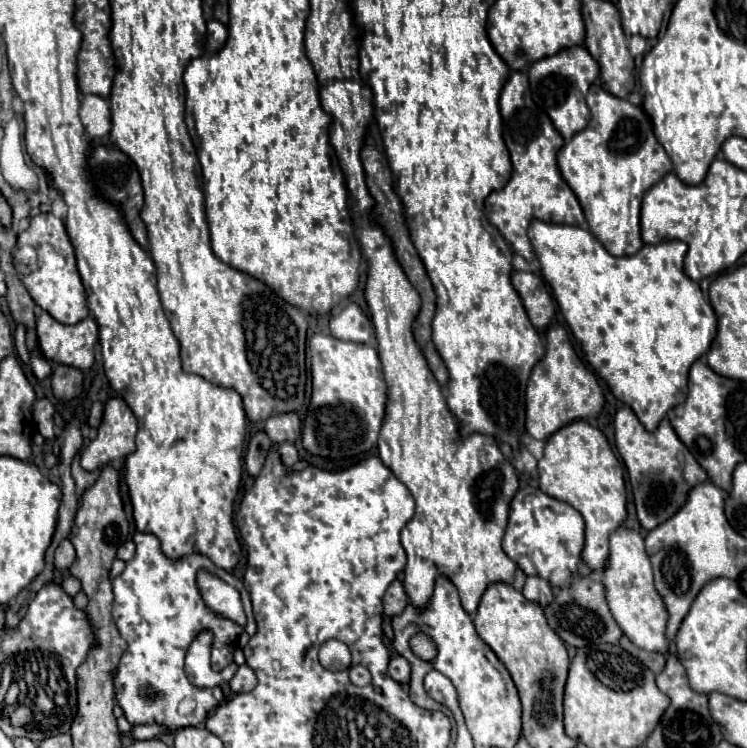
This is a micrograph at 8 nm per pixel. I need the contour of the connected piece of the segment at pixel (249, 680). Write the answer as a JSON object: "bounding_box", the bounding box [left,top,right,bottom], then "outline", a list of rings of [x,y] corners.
{"bounding_box":[230,665,256,693],"outline":[[[242,665],[242,667],[238,667],[238,671],[236,671],[236,675],[232,677],[232,681],[230,681],[230,687],[232,687],[232,691],[236,691],[236,693],[246,693],[246,691],[252,691],[254,687],[256,687],[256,675],[254,675],[254,671],[248,667],[248,665]]]}

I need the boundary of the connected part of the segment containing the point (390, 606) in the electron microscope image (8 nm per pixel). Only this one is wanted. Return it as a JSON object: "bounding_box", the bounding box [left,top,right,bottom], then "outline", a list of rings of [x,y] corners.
{"bounding_box":[384,579,408,617],"outline":[[[396,579],[390,583],[390,587],[384,595],[384,615],[388,615],[388,617],[400,615],[406,605],[408,605],[408,595],[406,595],[402,583]]]}

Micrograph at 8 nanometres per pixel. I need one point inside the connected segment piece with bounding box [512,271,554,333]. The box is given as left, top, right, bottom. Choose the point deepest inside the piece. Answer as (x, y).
(539, 306)

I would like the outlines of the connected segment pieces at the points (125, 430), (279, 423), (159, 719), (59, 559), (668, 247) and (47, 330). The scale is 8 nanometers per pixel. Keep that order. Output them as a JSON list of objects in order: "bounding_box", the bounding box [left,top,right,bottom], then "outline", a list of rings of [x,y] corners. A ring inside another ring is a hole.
[{"bounding_box":[80,397,138,471],"outline":[[[112,397],[106,403],[102,425],[98,427],[98,437],[82,451],[80,465],[86,471],[94,471],[116,459],[124,459],[136,451],[134,435],[138,431],[136,417],[124,405],[120,397]]]},{"bounding_box":[264,411,300,445],"outline":[[[294,411],[272,415],[264,423],[264,431],[268,433],[272,443],[276,443],[276,445],[284,443],[284,441],[296,443],[300,439],[300,419]]]},{"bounding_box":[112,533,244,731],"outline":[[[136,533],[134,543],[136,557],[128,561],[126,569],[112,581],[112,587],[116,589],[114,621],[120,635],[128,643],[116,673],[116,701],[132,725],[162,723],[170,731],[200,725],[200,721],[204,721],[208,713],[218,707],[216,703],[220,703],[224,695],[220,687],[206,691],[190,685],[184,675],[186,651],[198,633],[210,631],[214,637],[212,667],[221,671],[232,663],[238,635],[244,627],[232,625],[232,621],[224,621],[204,609],[200,591],[196,589],[196,569],[204,565],[204,569],[212,569],[212,573],[224,577],[224,581],[232,581],[234,575],[218,569],[206,555],[200,553],[186,555],[178,561],[168,559],[160,549],[158,537],[152,533]]]},{"bounding_box":[54,539,76,569],"outline":[[[64,539],[58,549],[56,549],[56,555],[54,555],[54,567],[56,569],[68,569],[76,559],[76,553],[74,553],[74,547],[70,543],[70,539]]]},{"bounding_box":[528,221,716,431],"outline":[[[532,221],[530,229],[528,229],[528,237],[530,237],[534,253],[536,253],[538,261],[540,261],[542,275],[548,281],[548,285],[552,287],[552,293],[554,293],[558,305],[560,305],[560,311],[564,315],[566,325],[574,337],[578,339],[586,361],[608,383],[614,397],[628,403],[648,431],[656,431],[656,427],[664,419],[666,411],[684,401],[684,397],[688,393],[688,369],[696,359],[700,359],[710,349],[710,343],[716,337],[716,313],[714,313],[712,305],[704,299],[698,283],[694,283],[684,273],[684,255],[688,251],[686,243],[678,241],[678,239],[672,239],[672,241],[664,241],[664,243],[658,243],[658,245],[644,245],[636,255],[630,255],[630,257],[614,257],[604,249],[604,245],[600,245],[600,241],[596,241],[596,237],[590,231],[574,227],[574,225],[556,225],[556,223]]]},{"bounding_box":[36,311,98,371],"outline":[[[42,311],[36,319],[36,331],[44,359],[82,371],[94,365],[94,347],[98,341],[98,323],[94,317],[86,317],[76,325],[64,325]]]}]

